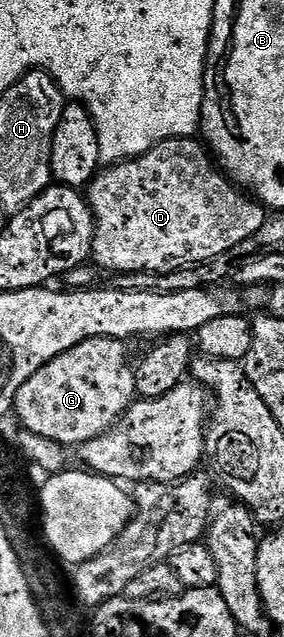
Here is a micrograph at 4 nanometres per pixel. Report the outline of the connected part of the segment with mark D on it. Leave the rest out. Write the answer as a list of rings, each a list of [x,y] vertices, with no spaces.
[[[194,138],[165,140],[135,160],[103,167],[90,181],[88,203],[94,211],[92,260],[99,269],[107,268],[113,274],[175,272],[177,268],[208,262],[208,258],[240,246],[244,238],[252,238],[264,226],[267,209],[223,173],[205,143],[196,141]]]

